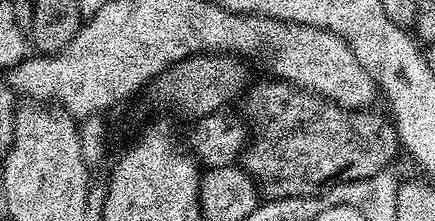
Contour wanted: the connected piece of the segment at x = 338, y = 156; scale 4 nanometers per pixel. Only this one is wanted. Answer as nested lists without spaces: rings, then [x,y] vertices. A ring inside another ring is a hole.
[[[278,77],[268,80],[268,83],[259,83],[256,87],[255,84],[248,86],[241,99],[244,111],[242,114],[250,124],[249,131],[253,136],[253,142],[241,156],[241,166],[255,180],[260,192],[268,200],[319,195],[337,183],[373,177],[388,170],[395,154],[400,154],[401,144],[394,122],[374,115],[374,110],[348,109],[331,102],[330,99],[297,88],[292,83],[285,83]]]

